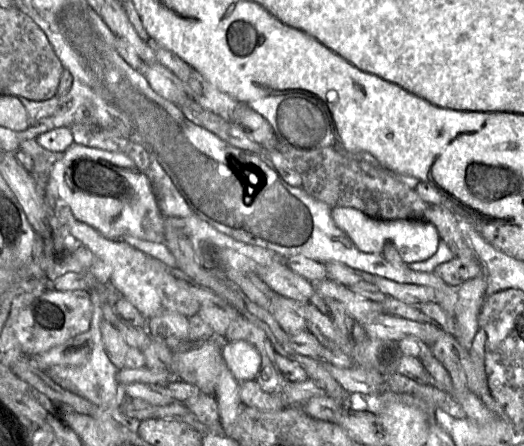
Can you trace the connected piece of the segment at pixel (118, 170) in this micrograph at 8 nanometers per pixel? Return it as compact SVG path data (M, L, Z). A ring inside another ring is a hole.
M73 144L53 164L50 179L55 187L55 195L69 206L74 217L104 237L120 239L129 235L150 242L164 243L165 217L159 209L151 183L125 154Z

